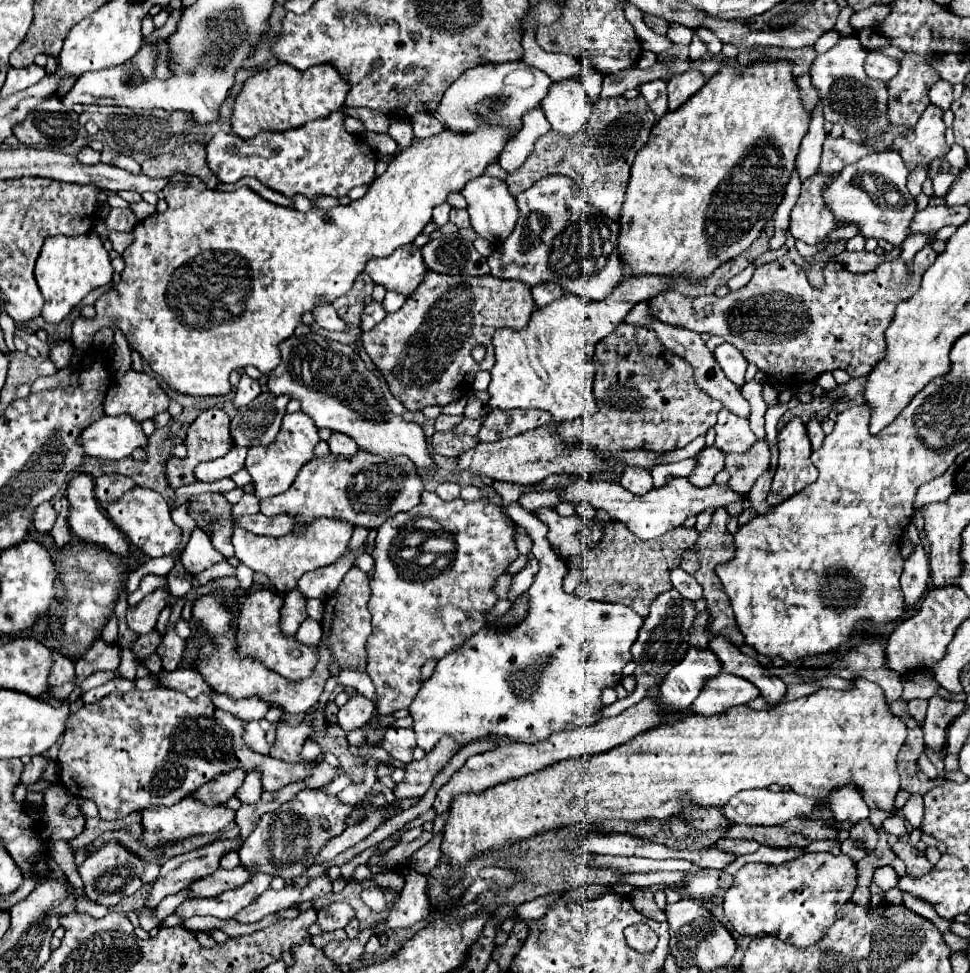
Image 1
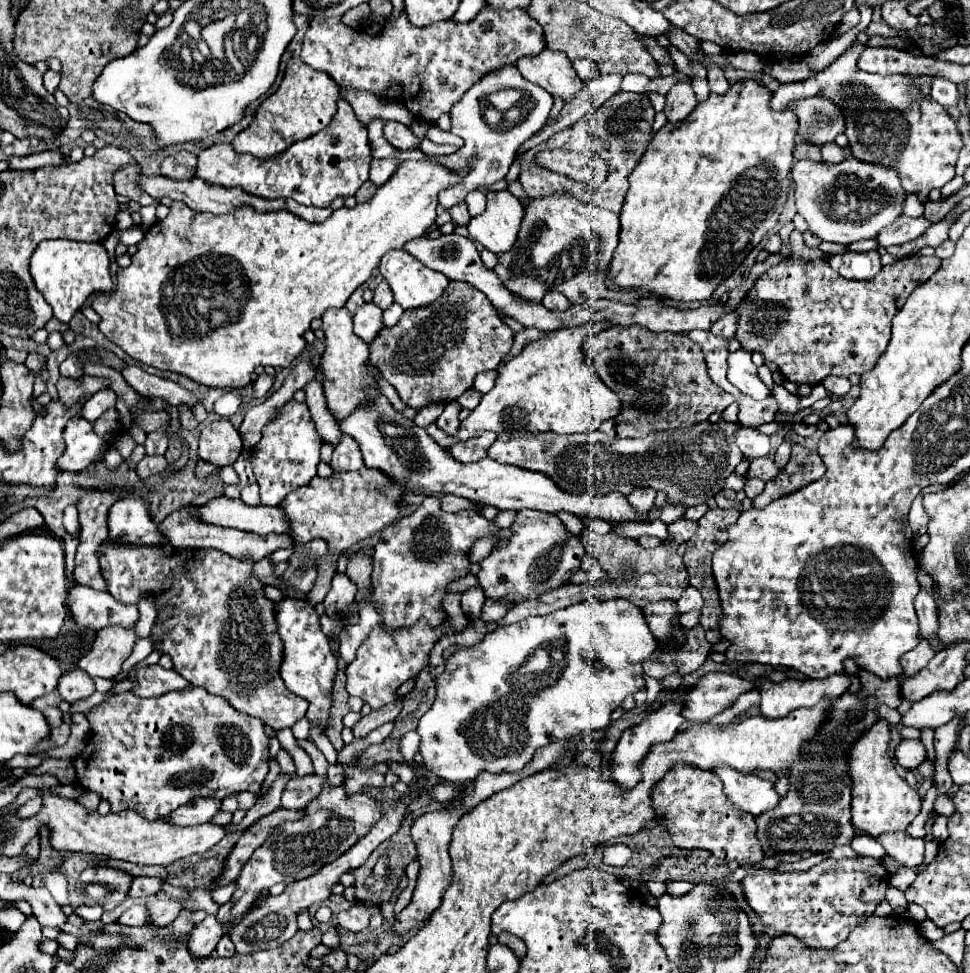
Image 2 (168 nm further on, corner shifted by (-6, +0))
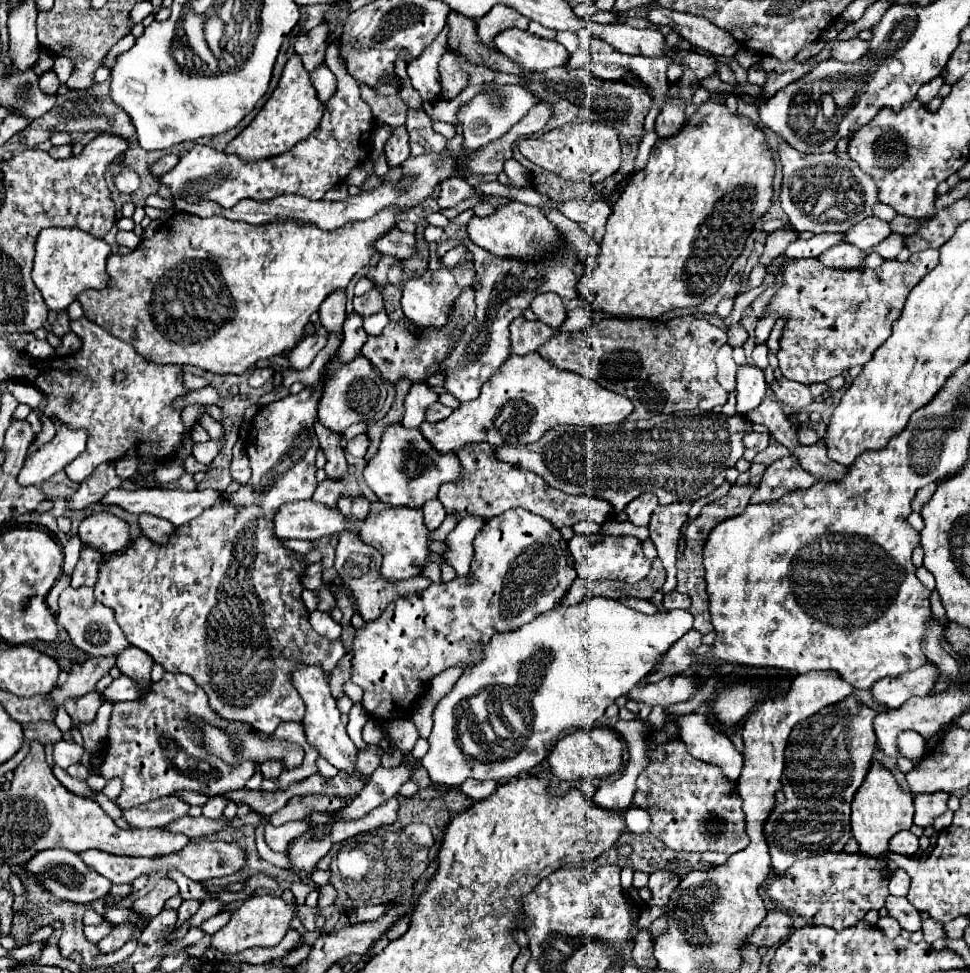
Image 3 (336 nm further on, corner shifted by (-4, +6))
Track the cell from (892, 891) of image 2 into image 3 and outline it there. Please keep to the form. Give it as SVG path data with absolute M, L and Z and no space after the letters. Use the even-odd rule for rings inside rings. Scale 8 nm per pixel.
M887 896L887 914L895 918L903 930L907 932L917 932L921 930L921 916L913 908L913 904L907 898L897 898L897 896Z

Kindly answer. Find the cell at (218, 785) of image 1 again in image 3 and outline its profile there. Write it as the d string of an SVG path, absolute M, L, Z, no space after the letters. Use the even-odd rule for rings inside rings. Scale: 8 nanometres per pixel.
M169 796L169 798L157 798L133 810L121 810L121 814L127 820L127 824L133 828L161 828L185 816L187 810L189 810L189 804L181 802L175 796Z

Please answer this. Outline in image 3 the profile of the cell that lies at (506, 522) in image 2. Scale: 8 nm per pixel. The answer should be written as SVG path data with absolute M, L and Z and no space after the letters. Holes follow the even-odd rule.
M467 516L457 522L457 526L449 532L445 538L447 550L441 554L441 558L455 568L457 576L467 576L469 574L469 564L473 558L473 538L483 526L483 518L477 516Z

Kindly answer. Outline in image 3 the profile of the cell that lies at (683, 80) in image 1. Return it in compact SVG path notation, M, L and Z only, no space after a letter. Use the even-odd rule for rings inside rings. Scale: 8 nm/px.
M671 98L665 104L665 108L661 110L657 124L655 124L655 132L659 138L667 138L671 134L677 134L677 130L681 130L681 126L687 122L685 106L687 106L687 102L683 98Z

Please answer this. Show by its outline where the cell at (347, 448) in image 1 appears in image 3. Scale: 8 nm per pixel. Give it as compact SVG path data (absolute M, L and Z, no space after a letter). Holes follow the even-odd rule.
M359 434L359 436L355 436L353 440L349 440L347 442L347 452L349 454L353 454L355 458L363 458L365 456L365 452L367 452L367 448L369 448L369 438L367 438L367 434Z

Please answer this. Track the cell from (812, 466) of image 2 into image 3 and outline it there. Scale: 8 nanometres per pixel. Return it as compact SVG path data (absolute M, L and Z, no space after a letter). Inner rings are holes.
M787 456L787 458L781 458L777 462L773 462L765 470L765 474L761 478L761 484L759 484L759 490L753 494L751 502L753 504L775 502L789 492L807 490L813 484L815 484L815 480L809 478L809 474L805 470L801 470L797 458Z

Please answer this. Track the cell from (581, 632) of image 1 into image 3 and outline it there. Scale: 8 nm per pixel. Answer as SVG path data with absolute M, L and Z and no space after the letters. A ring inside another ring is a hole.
M589 598L577 606L559 606L559 610L537 616L527 626L507 634L495 634L485 646L485 658L467 668L453 690L441 698L433 712L433 732L429 736L429 752L421 764L435 784L461 786L467 778L475 780L511 780L541 764L551 750L551 740L559 738L565 730L591 728L619 696L625 696L633 686L643 680L659 658L671 648L675 640L693 628L693 616L687 610L657 612L645 616L637 610L623 606L611 598ZM489 704L507 704L509 732L495 732L491 724Z

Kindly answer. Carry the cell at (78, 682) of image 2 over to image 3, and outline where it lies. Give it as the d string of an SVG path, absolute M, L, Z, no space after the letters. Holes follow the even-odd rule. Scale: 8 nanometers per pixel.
M89 692L81 698L73 698L65 702L65 710L71 716L73 728L79 730L81 724L91 724L97 716L97 708L101 706L101 696L99 692Z

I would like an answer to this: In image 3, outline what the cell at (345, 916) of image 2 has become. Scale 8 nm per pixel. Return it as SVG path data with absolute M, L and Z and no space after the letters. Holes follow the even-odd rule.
M377 904L377 906L361 906L361 908L355 910L355 914L357 914L357 920L359 922L375 922L377 918L385 916L385 910L387 910L387 906L383 906L383 904Z

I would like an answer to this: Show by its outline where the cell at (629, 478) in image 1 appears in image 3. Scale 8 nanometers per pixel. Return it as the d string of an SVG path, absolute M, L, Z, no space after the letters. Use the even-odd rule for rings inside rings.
M641 494L637 496L633 502L629 502L629 506L623 510L629 518L629 522L633 522L635 526L647 526L649 520L651 520L651 512L655 510L657 506L657 498L655 494Z

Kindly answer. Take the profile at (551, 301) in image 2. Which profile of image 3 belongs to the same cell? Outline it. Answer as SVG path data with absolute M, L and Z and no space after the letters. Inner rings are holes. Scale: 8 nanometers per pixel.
M553 292L537 294L537 296L533 298L533 302L531 302L529 308L533 310L533 314L535 314L535 318L537 318L539 322L547 324L547 326L553 328L553 330L557 330L557 328L563 324L565 316L567 316L563 300L561 300L557 294L553 294Z

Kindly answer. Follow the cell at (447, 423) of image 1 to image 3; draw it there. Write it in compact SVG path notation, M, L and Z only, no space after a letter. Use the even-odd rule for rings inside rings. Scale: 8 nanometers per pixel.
M435 402L433 406L429 406L429 408L425 410L425 420L427 420L427 422L437 422L437 420L441 420L441 418L447 418L451 412L453 412L451 408Z

